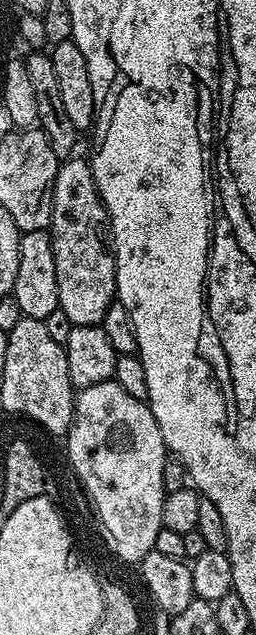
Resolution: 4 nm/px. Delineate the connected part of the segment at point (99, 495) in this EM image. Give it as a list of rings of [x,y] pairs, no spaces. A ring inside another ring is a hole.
[[[114,379],[106,383],[94,383],[94,387],[86,387],[76,393],[72,425],[68,428],[66,443],[72,473],[94,510],[95,520],[106,538],[111,556],[120,561],[138,563],[156,548],[158,531],[162,527],[162,503],[165,494],[162,471],[166,450],[162,431],[154,419],[152,409],[147,401],[139,401],[134,399],[134,395],[122,391],[122,387]]]

